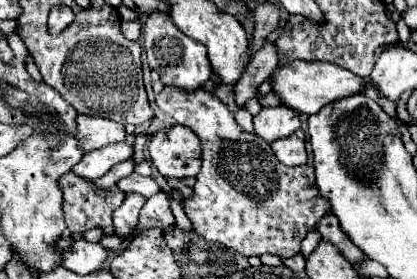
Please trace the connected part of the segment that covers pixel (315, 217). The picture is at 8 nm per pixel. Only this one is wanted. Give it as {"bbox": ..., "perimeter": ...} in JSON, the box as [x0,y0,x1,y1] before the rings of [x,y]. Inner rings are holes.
{"bbox":[156,87,330,259],"perimeter":[[[164,87],[160,95],[156,95],[156,105],[176,119],[176,123],[190,127],[202,145],[202,169],[196,175],[194,193],[182,201],[182,207],[188,219],[194,225],[194,231],[210,243],[220,243],[228,249],[238,251],[244,257],[252,255],[278,255],[282,259],[294,257],[300,253],[300,243],[312,229],[318,227],[320,219],[330,213],[330,203],[320,195],[314,179],[312,165],[286,167],[278,163],[270,145],[260,139],[256,133],[246,133],[226,109],[226,105],[212,97],[206,89],[198,89],[196,93],[182,93],[174,87]]]}

